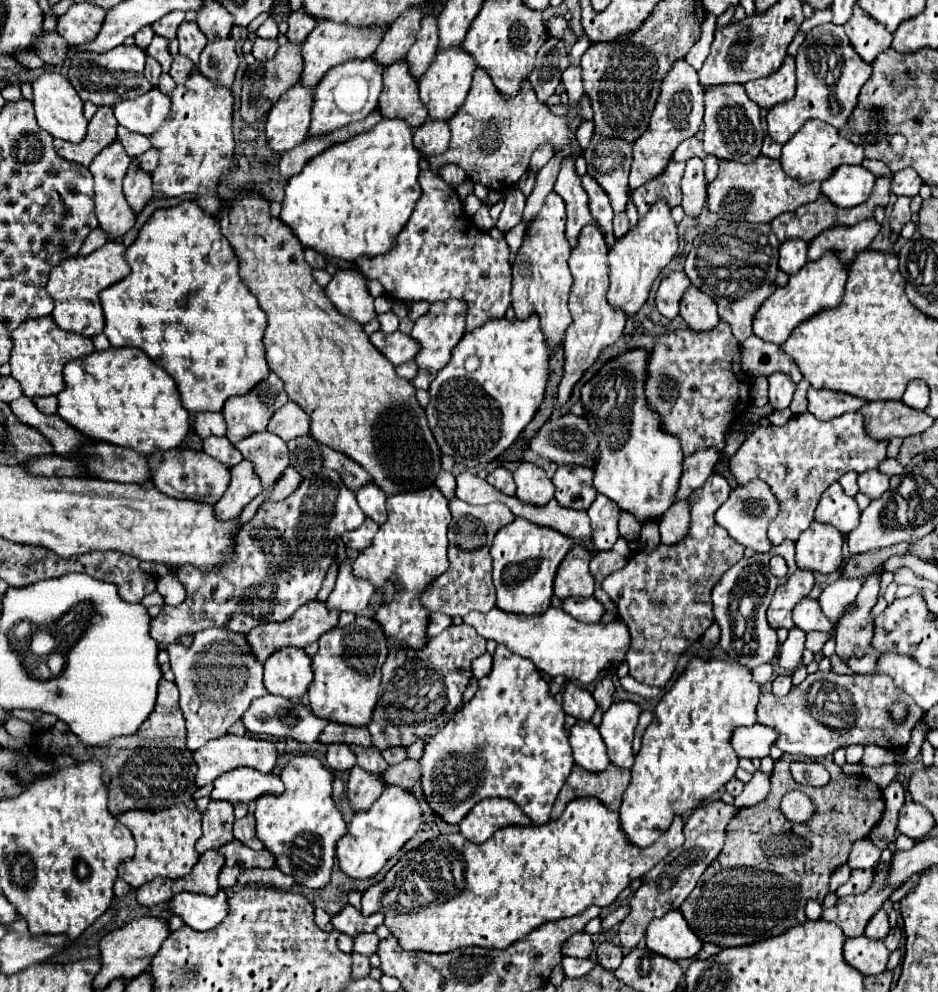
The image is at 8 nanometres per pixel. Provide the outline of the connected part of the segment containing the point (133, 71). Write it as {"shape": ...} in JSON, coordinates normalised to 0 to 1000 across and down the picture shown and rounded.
{"shape":[[[129,44],[110,54],[86,50],[76,56],[76,67],[74,67],[71,79],[88,103],[95,101],[103,107],[112,107],[112,105],[120,107],[120,103],[127,103],[133,99],[144,99],[144,97],[157,95],[157,91],[161,91],[157,79],[152,77],[152,67],[155,67],[155,52],[146,46]]]}

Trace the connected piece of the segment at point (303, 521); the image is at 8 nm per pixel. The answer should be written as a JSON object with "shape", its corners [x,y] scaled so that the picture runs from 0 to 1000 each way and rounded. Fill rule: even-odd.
{"shape":[[[344,472],[334,482],[325,482],[321,490],[308,502],[304,502],[304,506],[283,504],[276,510],[272,522],[253,536],[248,556],[242,560],[242,571],[233,571],[225,577],[216,577],[201,569],[191,571],[187,579],[199,593],[199,603],[191,611],[176,609],[172,617],[159,627],[159,641],[165,647],[184,649],[184,643],[189,643],[189,639],[208,639],[227,631],[238,631],[246,637],[265,637],[272,631],[306,625],[319,611],[336,605],[357,563],[359,544],[368,536],[381,534],[387,524],[389,518],[385,516],[378,498],[364,486],[364,480],[357,474]]]}

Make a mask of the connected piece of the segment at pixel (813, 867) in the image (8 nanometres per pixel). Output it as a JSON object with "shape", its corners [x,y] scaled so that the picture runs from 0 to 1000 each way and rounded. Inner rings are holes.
{"shape":[[[835,760],[835,764],[826,768],[826,774],[822,780],[822,798],[818,806],[813,806],[807,813],[790,815],[781,823],[781,827],[775,833],[775,845],[773,845],[773,853],[769,861],[758,869],[756,877],[752,877],[752,881],[747,883],[747,889],[743,889],[735,905],[726,911],[726,921],[730,923],[735,935],[749,950],[760,950],[769,956],[805,952],[809,950],[809,946],[824,946],[845,933],[856,931],[860,927],[858,911],[862,907],[871,907],[873,911],[877,909],[877,905],[884,901],[886,881],[894,873],[903,871],[909,849],[922,845],[929,839],[929,835],[941,823],[941,817],[943,817],[943,810],[941,810],[939,796],[922,782],[909,782],[909,784],[901,782],[890,772],[888,762],[877,766],[877,764],[858,764],[858,762],[852,764],[852,762]],[[848,766],[877,770],[882,778],[886,780],[886,788],[877,794],[865,794],[865,792],[850,790],[841,778],[841,770]],[[843,794],[858,798],[871,810],[871,819],[865,829],[845,831],[833,823],[833,817],[830,817],[833,802],[837,802]]]}

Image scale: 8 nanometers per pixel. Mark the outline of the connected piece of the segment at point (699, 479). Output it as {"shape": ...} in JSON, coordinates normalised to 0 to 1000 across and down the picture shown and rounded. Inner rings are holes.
{"shape":[[[747,452],[728,464],[728,480],[726,490],[722,494],[722,504],[735,502],[739,494],[743,494],[758,478],[769,458],[764,452]]]}

